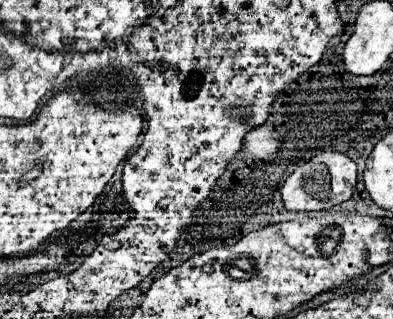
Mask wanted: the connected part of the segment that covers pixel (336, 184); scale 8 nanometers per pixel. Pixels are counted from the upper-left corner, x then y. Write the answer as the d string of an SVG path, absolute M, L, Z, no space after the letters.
M323 152L299 166L283 184L281 196L289 212L321 212L349 200L357 184L357 164L341 152Z

